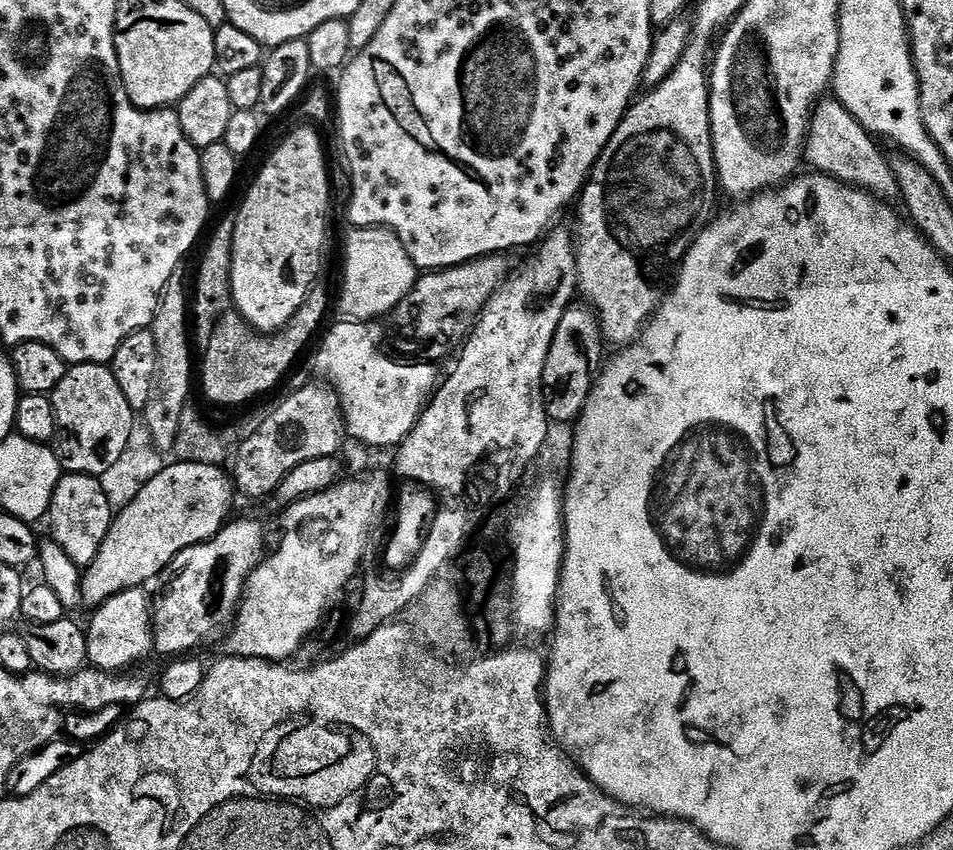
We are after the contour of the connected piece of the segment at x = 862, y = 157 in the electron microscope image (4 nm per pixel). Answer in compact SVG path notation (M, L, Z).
M824 98L817 103L810 121L803 155L813 164L817 173L830 176L850 188L867 190L877 201L892 202L900 196L900 187L891 165L880 154L877 141L853 116L844 109L839 100Z

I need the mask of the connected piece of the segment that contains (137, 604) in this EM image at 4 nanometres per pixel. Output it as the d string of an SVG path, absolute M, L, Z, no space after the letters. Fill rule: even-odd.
M131 588L112 596L107 603L100 605L91 613L92 621L86 624L88 633L88 664L93 669L113 674L123 673L124 668L144 660L154 652L154 600L147 596L144 588Z

